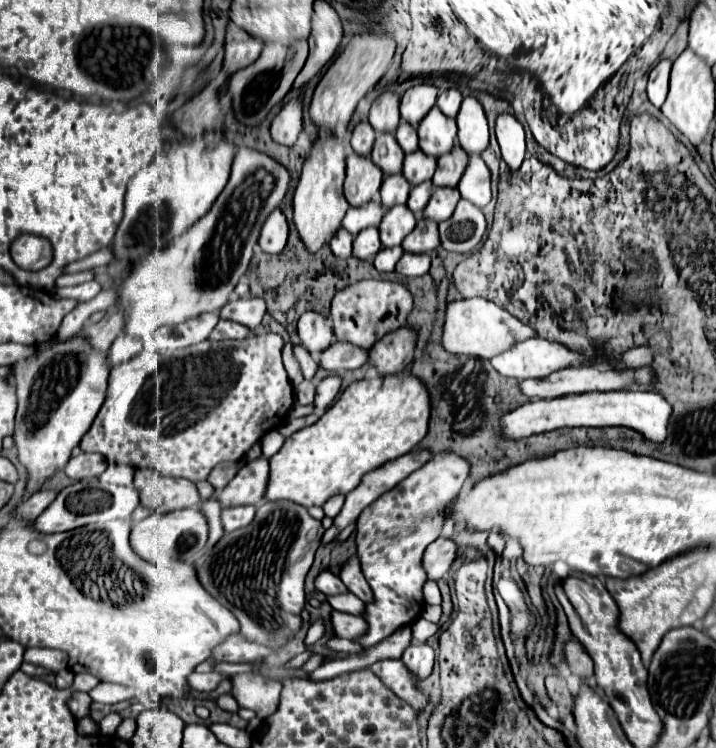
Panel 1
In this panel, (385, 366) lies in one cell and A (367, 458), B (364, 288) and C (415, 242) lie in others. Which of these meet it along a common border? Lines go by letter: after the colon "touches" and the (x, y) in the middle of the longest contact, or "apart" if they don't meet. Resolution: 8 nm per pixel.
A: touches (390, 374)
B: touches (384, 335)
C: apart

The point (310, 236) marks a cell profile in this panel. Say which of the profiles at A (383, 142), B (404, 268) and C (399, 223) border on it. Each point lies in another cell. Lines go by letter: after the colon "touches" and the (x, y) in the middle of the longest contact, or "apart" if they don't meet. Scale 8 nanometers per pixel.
A: apart
B: apart
C: apart

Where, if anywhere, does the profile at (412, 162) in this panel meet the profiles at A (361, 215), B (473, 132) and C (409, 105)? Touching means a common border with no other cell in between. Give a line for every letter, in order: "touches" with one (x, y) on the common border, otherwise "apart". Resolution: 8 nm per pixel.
A: apart
B: apart
C: apart

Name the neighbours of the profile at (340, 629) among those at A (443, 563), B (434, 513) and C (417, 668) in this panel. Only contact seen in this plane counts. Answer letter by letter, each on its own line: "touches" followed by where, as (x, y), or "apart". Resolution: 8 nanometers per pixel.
A: apart
B: touches (366, 630)
C: apart

